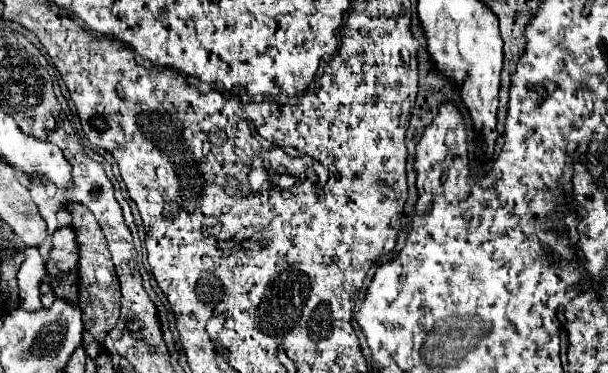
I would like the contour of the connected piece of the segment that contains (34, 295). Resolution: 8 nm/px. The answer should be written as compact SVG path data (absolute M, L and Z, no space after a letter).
M26 248L26 260L22 262L22 266L18 270L22 308L28 308L28 310L42 308L38 288L40 288L42 280L46 278L46 274L48 274L46 264L44 264L38 248Z

